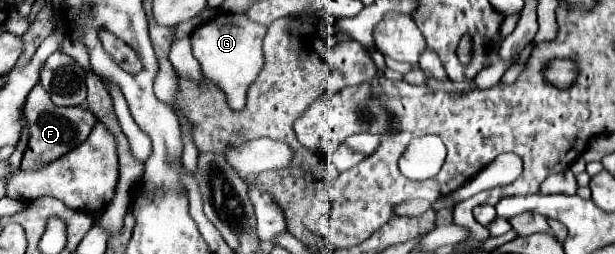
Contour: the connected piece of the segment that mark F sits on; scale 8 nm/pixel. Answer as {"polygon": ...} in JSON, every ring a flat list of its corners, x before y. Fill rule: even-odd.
{"polygon":[[36,84,32,88,32,92,28,94,28,100,24,104,24,118,26,118,28,130,30,130,28,150,24,154,24,164,28,164,28,166,46,164,52,158,60,158,62,154,70,152,74,146,80,146,88,138,92,126,96,124,96,116,86,108,80,108,80,106,62,108,62,106,52,104,50,96,46,94,46,90,40,84]]}

